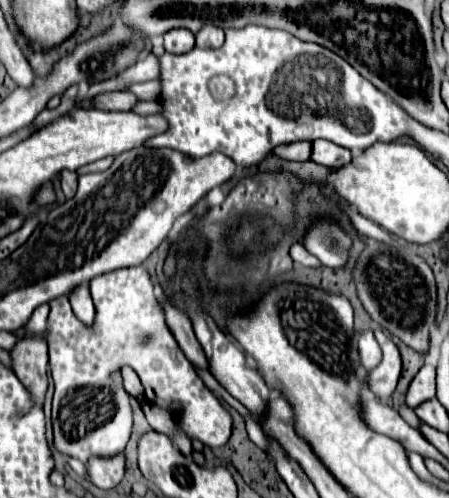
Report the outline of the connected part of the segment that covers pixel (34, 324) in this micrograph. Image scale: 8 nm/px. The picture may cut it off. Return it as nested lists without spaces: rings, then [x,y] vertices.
[[[42,304],[42,306],[38,306],[38,308],[34,310],[30,322],[26,324],[26,332],[28,332],[28,334],[44,334],[44,330],[46,330],[48,310],[50,310],[48,304]]]

